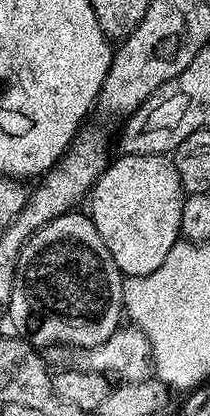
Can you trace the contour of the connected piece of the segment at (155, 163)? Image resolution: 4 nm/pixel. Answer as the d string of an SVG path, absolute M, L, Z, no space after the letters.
M157 153L116 156L108 164L107 170L96 179L89 194L89 216L97 227L97 235L105 239L105 247L109 247L109 255L113 255L113 263L117 263L124 278L144 277L157 271L157 267L165 263L169 251L181 237L184 196L183 184L175 169L174 160L170 156Z

